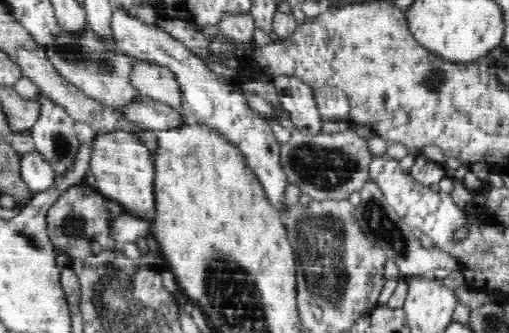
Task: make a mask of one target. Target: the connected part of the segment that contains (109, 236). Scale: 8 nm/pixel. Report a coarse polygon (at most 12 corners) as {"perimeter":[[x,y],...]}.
{"perimeter":[[84,181],[48,210],[55,254],[122,252],[109,198]]}

